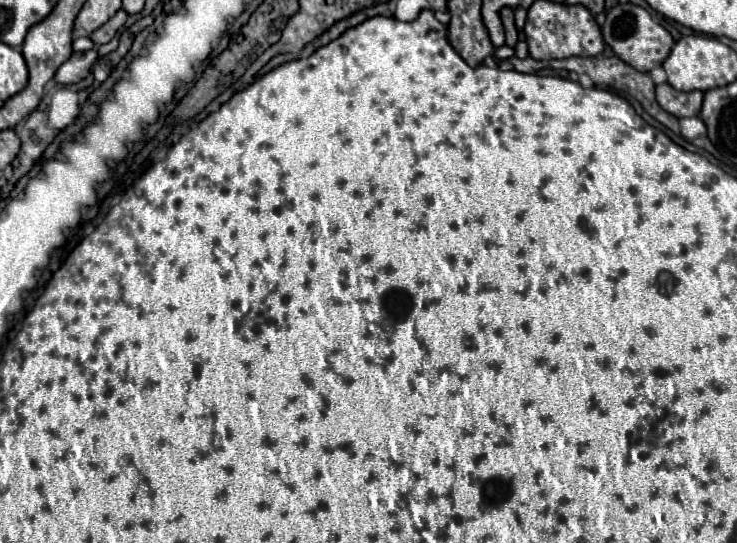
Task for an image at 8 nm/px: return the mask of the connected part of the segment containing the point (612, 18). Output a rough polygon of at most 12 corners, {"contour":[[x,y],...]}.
{"contour":[[643,7],[607,11],[603,39],[641,73],[675,45]]}

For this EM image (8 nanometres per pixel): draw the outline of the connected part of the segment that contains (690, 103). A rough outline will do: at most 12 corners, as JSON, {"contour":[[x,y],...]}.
{"contour":[[657,85],[657,103],[677,119],[699,117],[701,91]]}

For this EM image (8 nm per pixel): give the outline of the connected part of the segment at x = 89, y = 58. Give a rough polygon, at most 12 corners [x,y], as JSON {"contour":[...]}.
{"contour":[[73,53],[55,73],[71,85],[89,75],[93,55]]}

